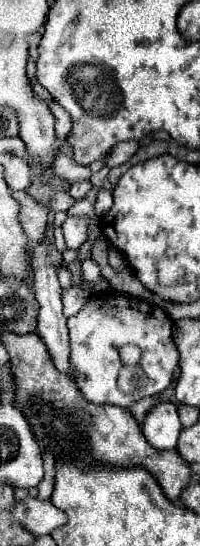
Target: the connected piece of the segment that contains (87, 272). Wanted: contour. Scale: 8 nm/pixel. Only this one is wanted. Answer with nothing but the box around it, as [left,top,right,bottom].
[83,258,101,280]

